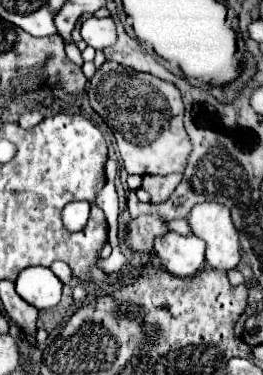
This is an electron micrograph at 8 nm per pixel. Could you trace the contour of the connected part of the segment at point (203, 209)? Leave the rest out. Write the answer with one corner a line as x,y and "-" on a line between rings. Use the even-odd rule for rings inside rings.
218,202
196,204
188,216
192,234
206,242
206,262
216,270
232,270
240,262
240,238
230,210

